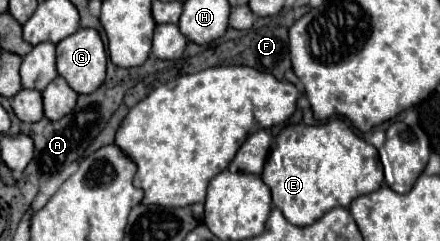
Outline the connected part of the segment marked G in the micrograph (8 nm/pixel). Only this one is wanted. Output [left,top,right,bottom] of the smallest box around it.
[57,29,107,93]

